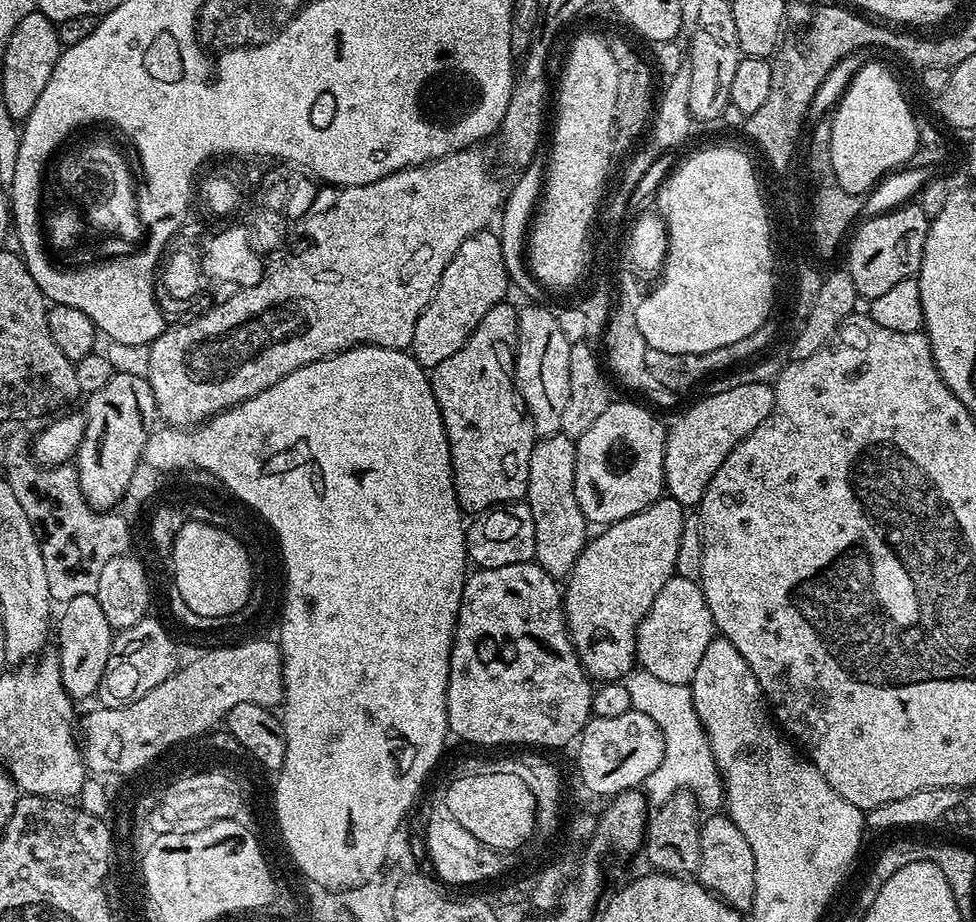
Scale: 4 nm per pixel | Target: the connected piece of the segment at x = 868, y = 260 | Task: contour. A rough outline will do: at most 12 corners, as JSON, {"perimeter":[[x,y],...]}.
{"perimeter":[[916,202],[869,215],[846,271],[871,302],[919,273],[930,216]]}

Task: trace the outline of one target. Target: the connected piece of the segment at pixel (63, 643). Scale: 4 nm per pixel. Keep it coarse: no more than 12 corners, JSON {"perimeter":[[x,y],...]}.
{"perimeter":[[96,595],[63,605],[61,680],[73,701],[100,691],[114,630]]}

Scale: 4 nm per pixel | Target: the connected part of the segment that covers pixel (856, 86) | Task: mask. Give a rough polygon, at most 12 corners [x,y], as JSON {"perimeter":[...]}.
{"perimeter":[[864,64],[830,116],[838,186],[868,194],[921,147],[900,84]]}

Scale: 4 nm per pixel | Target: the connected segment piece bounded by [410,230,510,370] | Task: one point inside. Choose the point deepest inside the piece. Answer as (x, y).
(476, 279)

